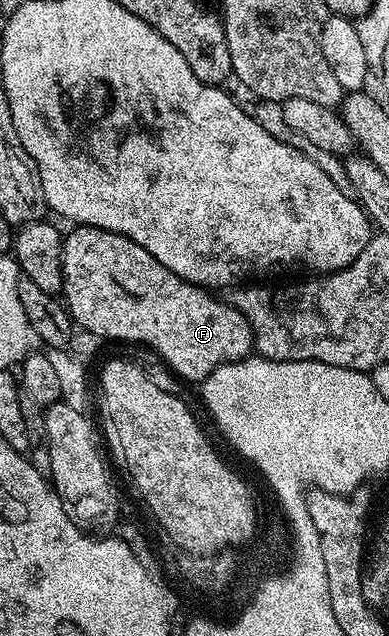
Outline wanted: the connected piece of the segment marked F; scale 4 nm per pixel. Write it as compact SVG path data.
M77 226L72 230L74 232L66 231L61 240L61 283L63 285L63 303L78 329L90 331L91 334L100 338L110 336L113 340L142 340L145 344L153 344L154 350L162 356L158 357L185 382L188 380L194 380L194 382L206 380L219 365L244 360L254 351L253 331L249 325L249 320L238 308L233 307L232 303L225 301L224 304L223 301L216 300L213 297L216 295L210 294L206 289L198 288L195 284L188 284L183 278L179 278L171 270L167 270L167 266L163 266L155 258L151 258L151 254L147 254L147 250L143 250L143 246L131 242L125 236L108 232L102 228Z

